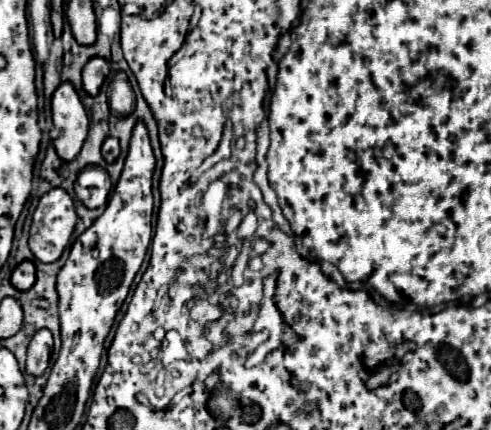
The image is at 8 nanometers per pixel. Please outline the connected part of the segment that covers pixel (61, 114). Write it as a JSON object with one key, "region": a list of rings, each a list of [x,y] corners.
{"region":[[[62,83],[52,97],[54,130],[51,141],[62,161],[72,161],[88,135],[88,115],[74,87]]]}

